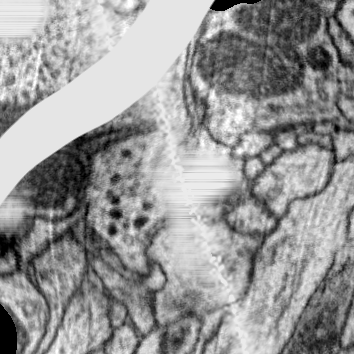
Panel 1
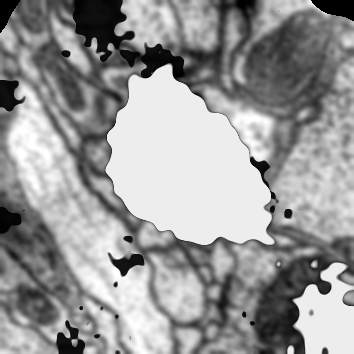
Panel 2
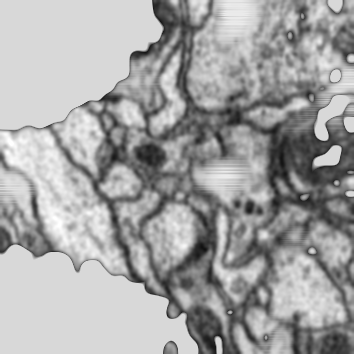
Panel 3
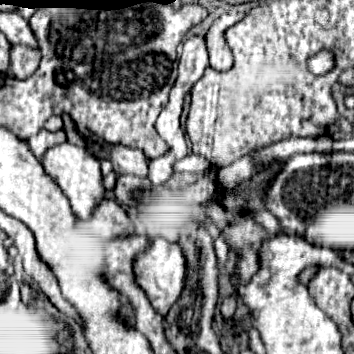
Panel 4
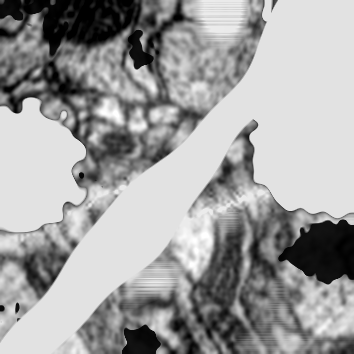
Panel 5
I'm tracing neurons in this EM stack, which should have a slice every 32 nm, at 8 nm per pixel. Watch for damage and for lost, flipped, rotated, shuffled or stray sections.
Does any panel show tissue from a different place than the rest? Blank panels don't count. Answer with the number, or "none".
none

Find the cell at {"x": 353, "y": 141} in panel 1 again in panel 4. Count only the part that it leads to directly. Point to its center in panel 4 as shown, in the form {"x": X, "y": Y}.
{"x": 40, "y": 144}

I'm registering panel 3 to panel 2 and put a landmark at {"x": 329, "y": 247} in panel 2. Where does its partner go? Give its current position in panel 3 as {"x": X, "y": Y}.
{"x": 188, "y": 23}

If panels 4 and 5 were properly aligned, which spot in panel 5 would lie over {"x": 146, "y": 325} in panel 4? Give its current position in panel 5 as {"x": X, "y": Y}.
{"x": 179, "y": 294}

